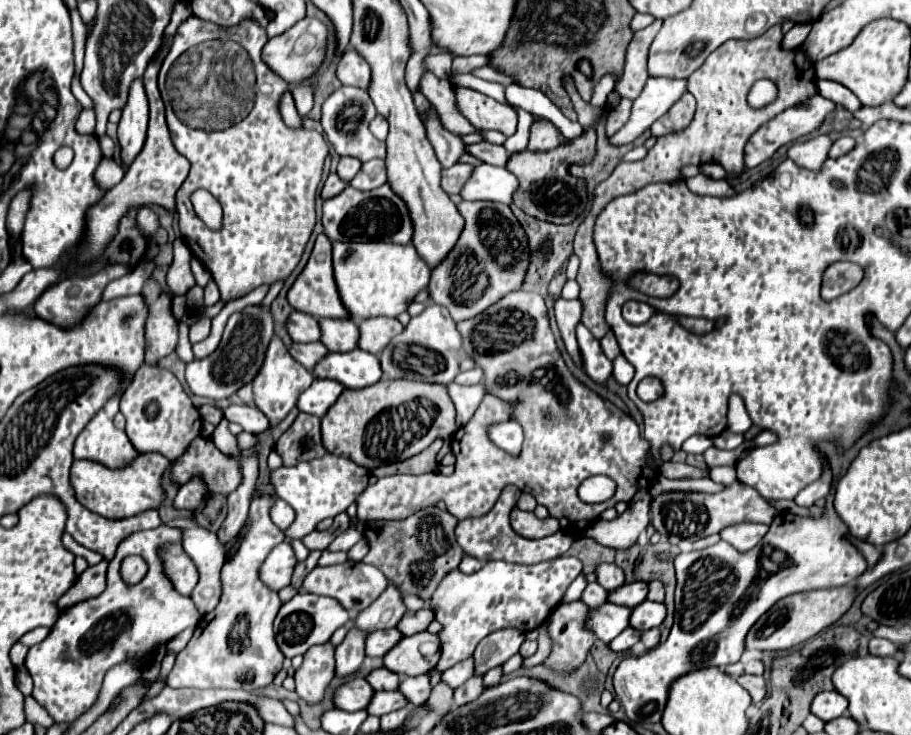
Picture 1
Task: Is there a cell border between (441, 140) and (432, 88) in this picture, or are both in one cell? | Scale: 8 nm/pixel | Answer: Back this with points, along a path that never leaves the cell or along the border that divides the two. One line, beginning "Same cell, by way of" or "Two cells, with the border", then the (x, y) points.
Two cells, with the border (434, 107), (442, 119), (443, 125), (455, 133), (455, 135), (460, 136)

